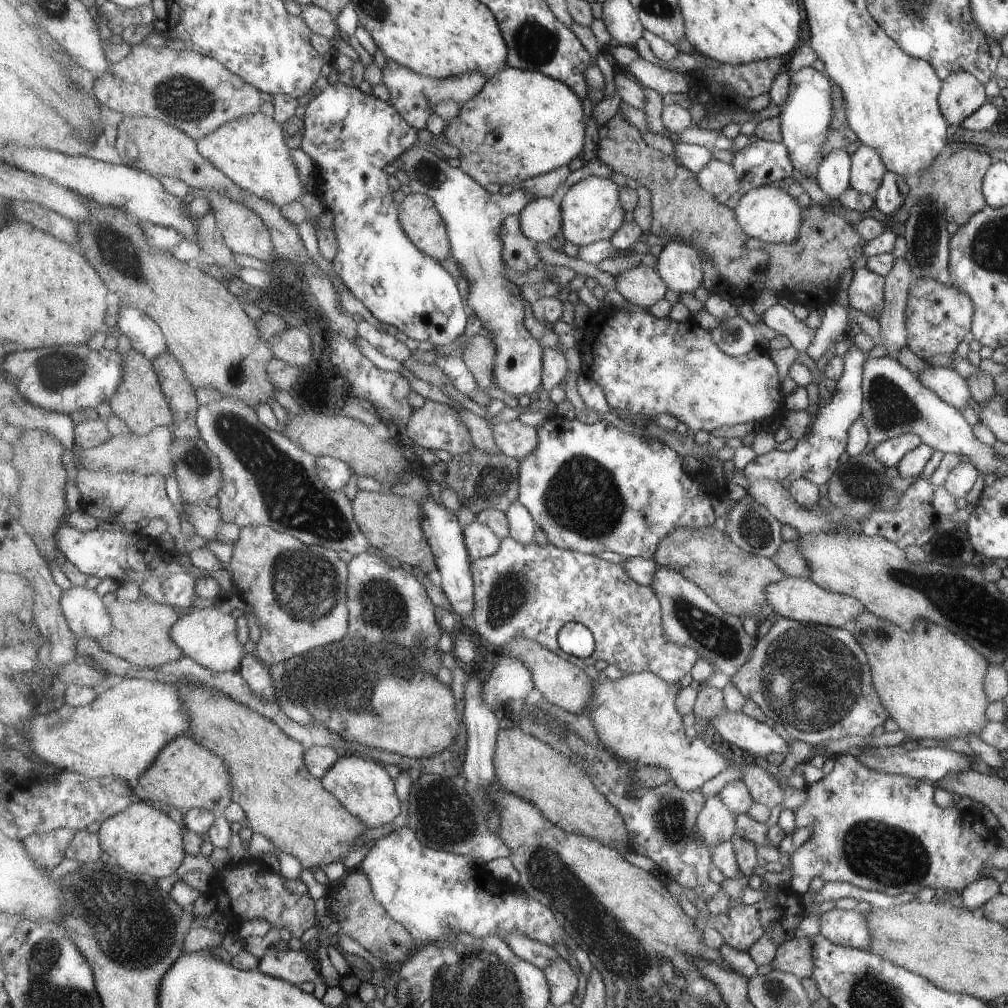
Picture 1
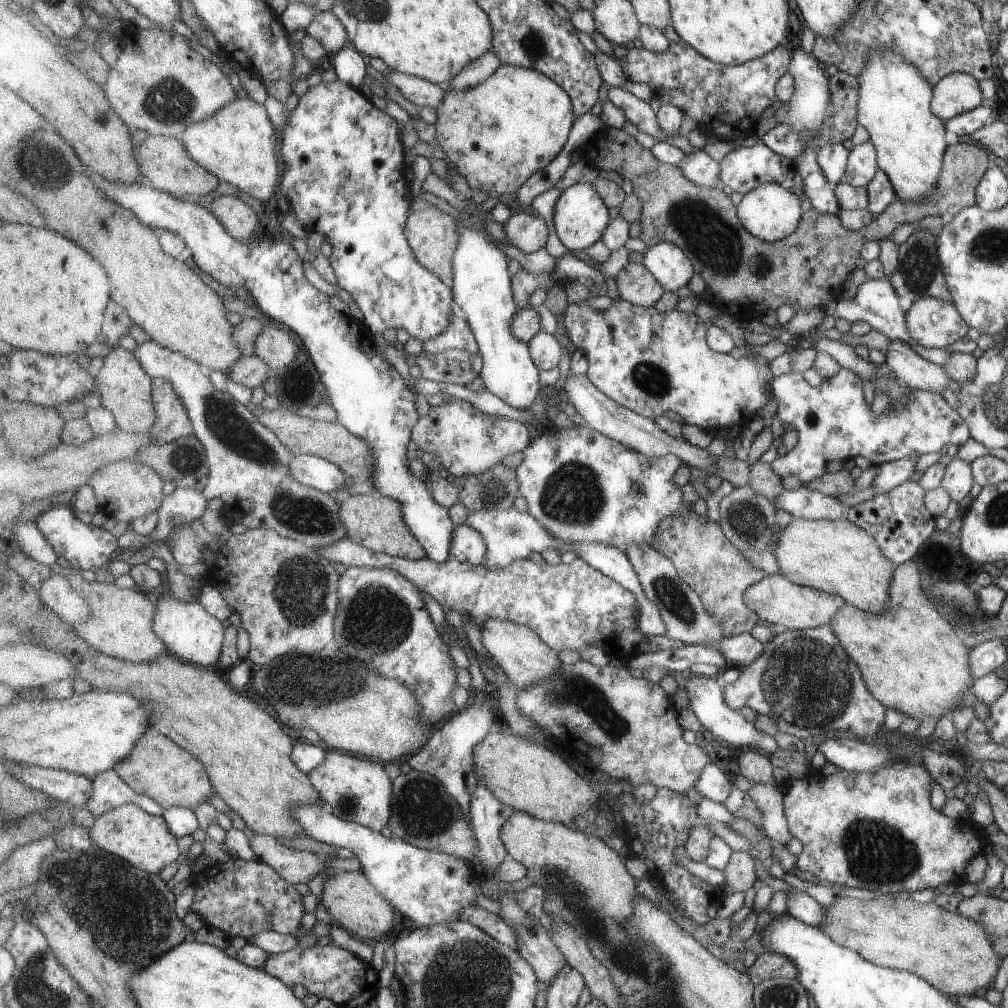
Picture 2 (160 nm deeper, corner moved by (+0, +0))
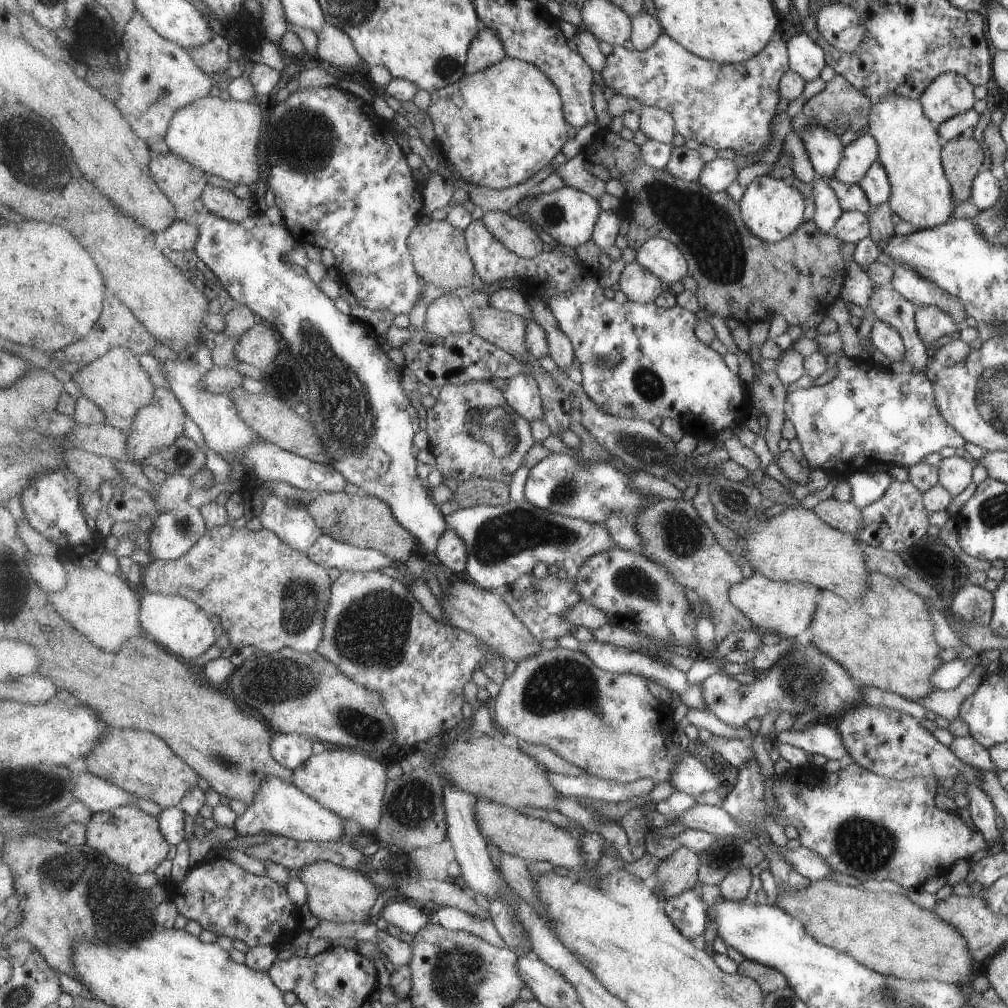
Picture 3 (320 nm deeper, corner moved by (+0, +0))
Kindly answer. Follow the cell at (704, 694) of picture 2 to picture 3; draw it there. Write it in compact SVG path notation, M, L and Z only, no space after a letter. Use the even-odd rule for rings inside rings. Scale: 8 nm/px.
M593 639L592 641L579 642L580 650L583 651L589 658L604 671L619 674L636 674L645 677L648 681L655 681L663 688L676 692L681 702L687 707L696 709L707 709L704 692L700 684L689 684L686 672L682 672L669 663L663 663L659 659L649 658L638 651L632 651L626 647L618 647L612 643L604 643Z

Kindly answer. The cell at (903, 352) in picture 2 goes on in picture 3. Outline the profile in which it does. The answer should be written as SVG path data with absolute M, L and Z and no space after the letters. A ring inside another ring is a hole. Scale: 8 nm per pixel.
M873 320L871 330L868 334L868 342L882 352L891 362L901 362L907 372L924 372L921 369L913 371L912 367L902 360L904 357L904 346L899 333L891 328L886 322Z

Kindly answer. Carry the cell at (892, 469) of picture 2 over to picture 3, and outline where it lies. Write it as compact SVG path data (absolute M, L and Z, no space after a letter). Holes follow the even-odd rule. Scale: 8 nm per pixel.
M865 471L847 476L846 481L851 488L851 502L858 508L863 508L875 502L885 492L892 478L886 472L869 474Z

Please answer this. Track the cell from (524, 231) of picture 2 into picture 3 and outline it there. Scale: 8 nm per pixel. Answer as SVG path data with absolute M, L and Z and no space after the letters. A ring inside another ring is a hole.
M486 211L482 219L490 231L519 256L530 259L543 252L541 236L527 222L505 211Z

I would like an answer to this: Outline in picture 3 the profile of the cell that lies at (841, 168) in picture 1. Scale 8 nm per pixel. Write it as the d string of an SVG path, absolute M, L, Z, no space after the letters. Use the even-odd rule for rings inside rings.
M811 125L797 134L817 176L831 178L843 150L839 137L821 125Z

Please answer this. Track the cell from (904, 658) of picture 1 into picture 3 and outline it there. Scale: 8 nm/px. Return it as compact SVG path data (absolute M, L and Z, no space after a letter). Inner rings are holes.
M874 572L868 574L867 580L868 591L852 601L846 601L844 597L827 589L821 590L813 620L807 626L811 632L809 643L837 661L859 684L895 692L907 700L916 702L934 689L931 676L941 664L937 655L942 649L935 639L931 612L925 600L905 588L901 581Z

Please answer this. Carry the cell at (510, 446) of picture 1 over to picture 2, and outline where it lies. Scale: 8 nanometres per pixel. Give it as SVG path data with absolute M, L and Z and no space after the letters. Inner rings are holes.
M443 395L443 402L421 417L413 431L413 442L425 452L438 457L453 476L480 475L503 465L505 456L524 451L531 444L531 430L517 420L489 415L479 411L471 402Z

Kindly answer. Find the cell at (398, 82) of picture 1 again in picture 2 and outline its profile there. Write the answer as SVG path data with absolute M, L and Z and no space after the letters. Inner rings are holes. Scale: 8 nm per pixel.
M493 48L465 67L453 80L446 85L446 90L464 91L483 84L504 62Z

